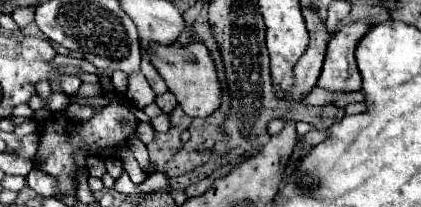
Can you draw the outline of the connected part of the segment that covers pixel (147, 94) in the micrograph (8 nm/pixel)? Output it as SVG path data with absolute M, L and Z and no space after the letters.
M136 72L136 74L128 74L128 92L130 92L130 98L132 98L132 104L142 108L142 100L146 100L146 106L154 102L156 94L154 90L150 88L146 76L142 72Z

